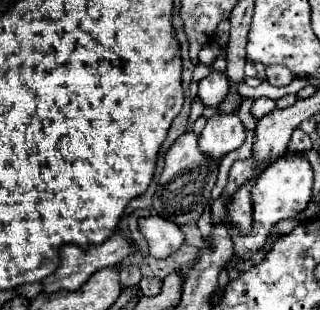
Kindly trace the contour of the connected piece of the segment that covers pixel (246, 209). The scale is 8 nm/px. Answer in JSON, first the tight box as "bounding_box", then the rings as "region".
{"bounding_box":[228,177,256,231],"region":[[[256,177],[244,183],[236,193],[234,201],[228,207],[228,219],[234,227],[240,227],[242,231],[250,231],[250,219],[252,219],[252,203],[250,203],[250,189],[254,185]]]}

